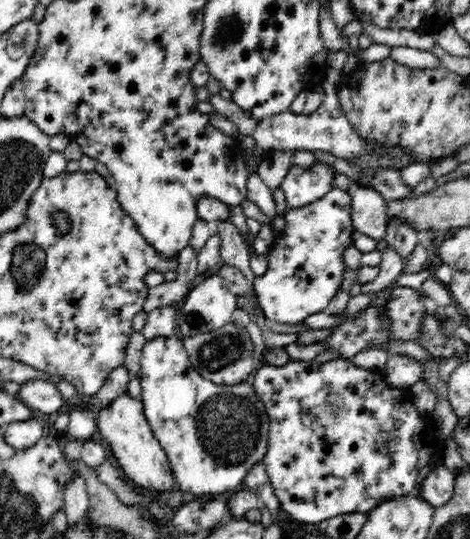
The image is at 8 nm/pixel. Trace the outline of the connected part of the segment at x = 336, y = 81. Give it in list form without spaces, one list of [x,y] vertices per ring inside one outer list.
[[[329,67],[324,81],[320,83],[324,88],[324,98],[319,109],[311,113],[311,115],[295,115],[288,110],[260,120],[252,133],[255,143],[267,153],[279,149],[283,151],[289,151],[289,149],[311,151],[311,153],[323,151],[331,153],[331,155],[335,155],[339,159],[345,159],[348,162],[351,159],[357,161],[367,151],[373,151],[373,142],[370,144],[369,142],[365,142],[357,134],[355,128],[351,128],[349,119],[347,119],[345,113],[341,110],[337,91],[343,79],[344,76],[340,74],[339,70]]]

